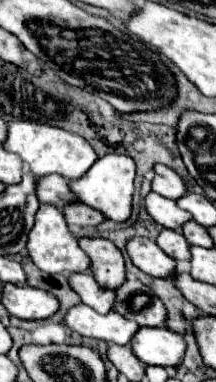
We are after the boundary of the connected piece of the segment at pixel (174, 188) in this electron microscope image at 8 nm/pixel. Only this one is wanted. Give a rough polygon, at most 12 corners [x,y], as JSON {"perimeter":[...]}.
{"perimeter":[[156,164],[152,190],[178,200],[184,180],[172,168]]}

